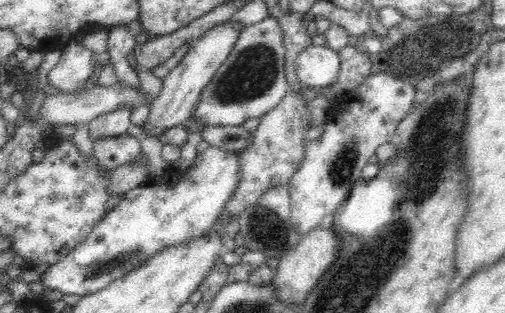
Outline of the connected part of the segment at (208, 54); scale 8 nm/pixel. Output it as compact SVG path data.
M226 20L221 24L216 24L184 48L179 62L162 80L163 88L160 96L152 100L147 122L142 126L145 135L159 138L158 134L164 128L186 124L189 114L197 104L201 91L206 84L209 84L210 80L213 80L219 66L225 62L227 56L231 54L231 50L235 48L241 30L243 27L239 21Z

